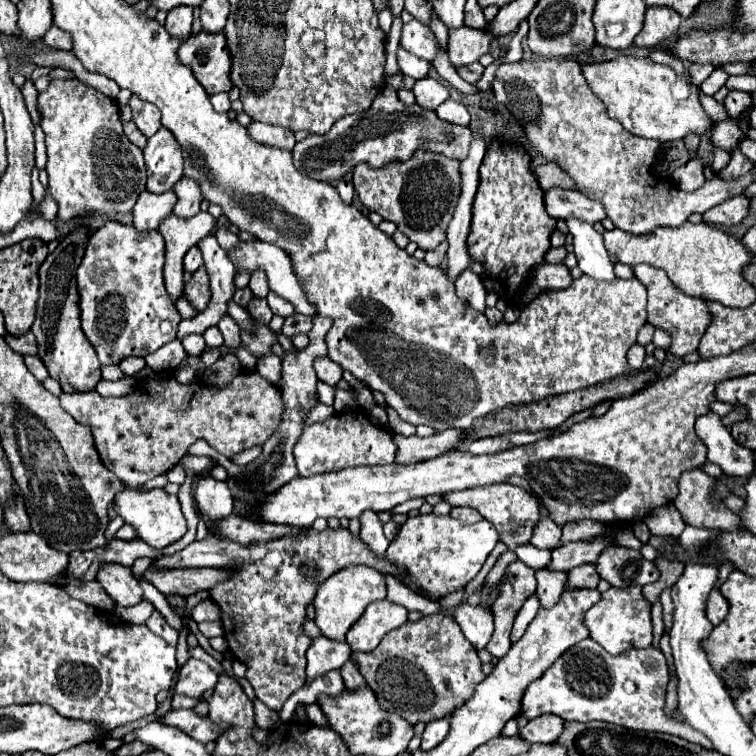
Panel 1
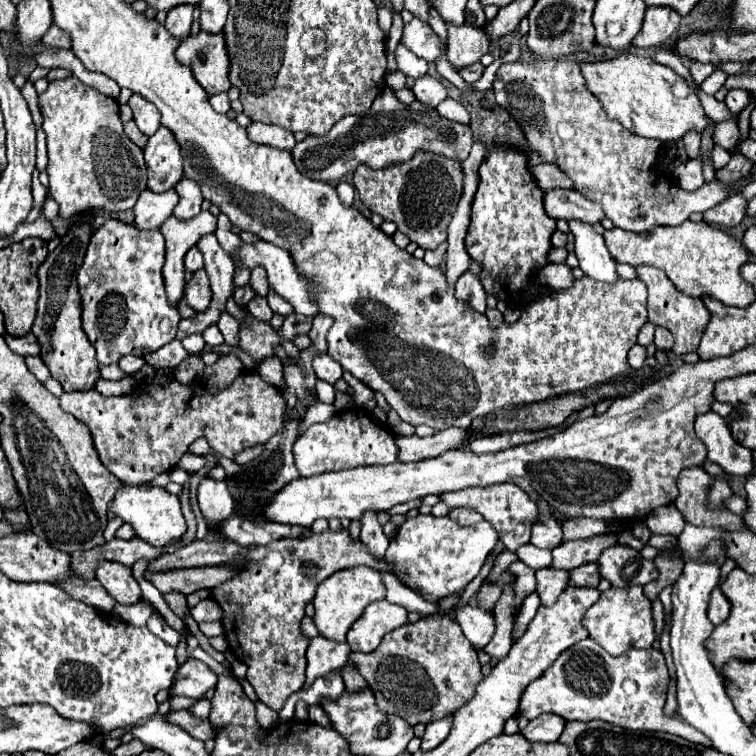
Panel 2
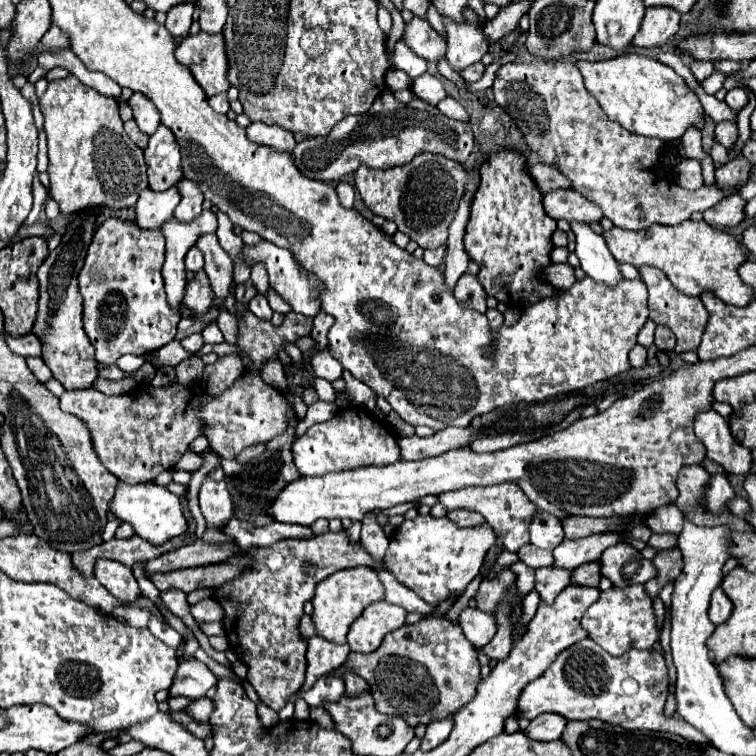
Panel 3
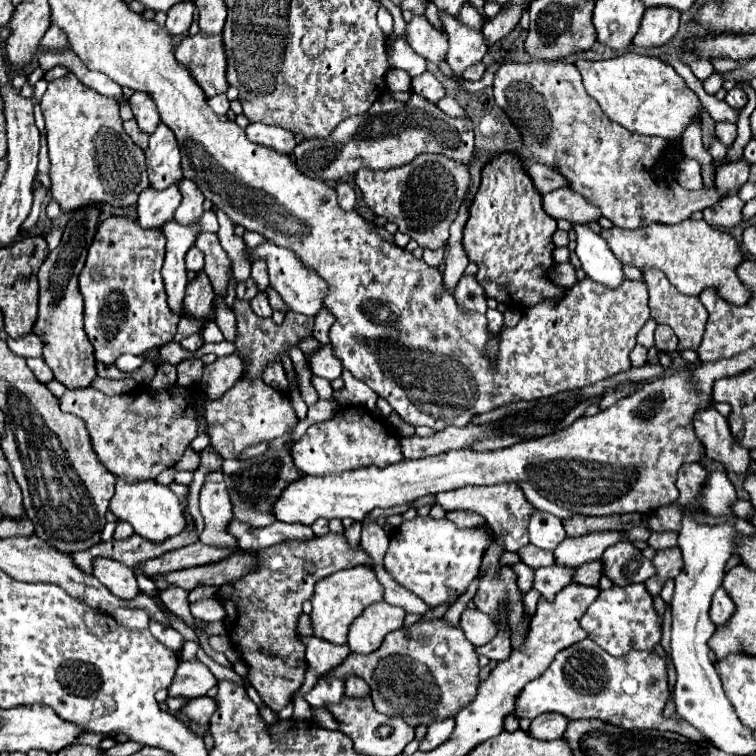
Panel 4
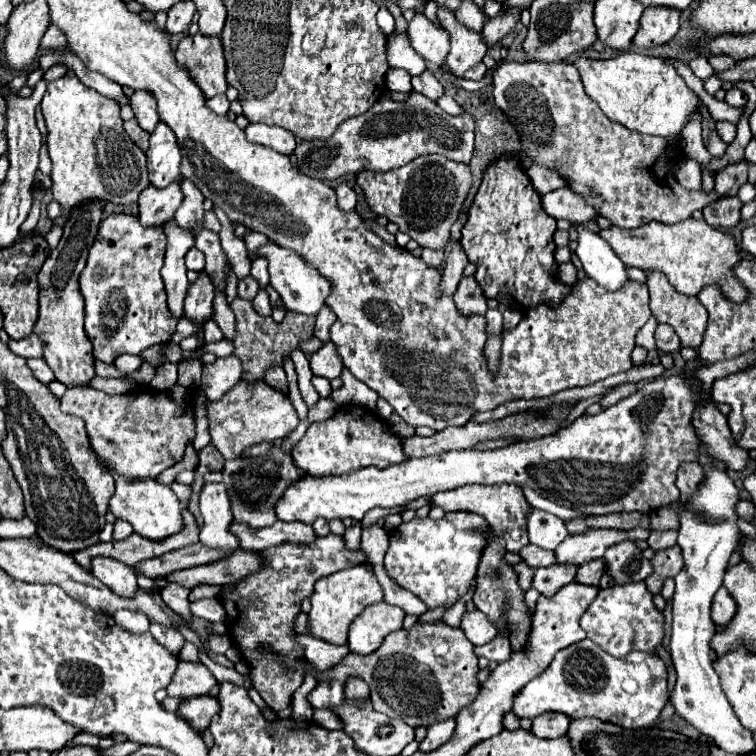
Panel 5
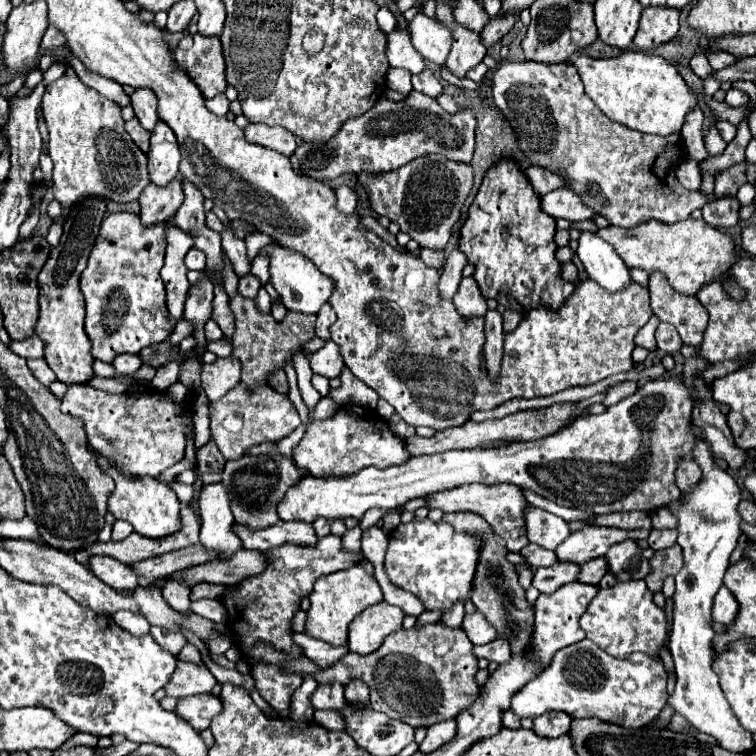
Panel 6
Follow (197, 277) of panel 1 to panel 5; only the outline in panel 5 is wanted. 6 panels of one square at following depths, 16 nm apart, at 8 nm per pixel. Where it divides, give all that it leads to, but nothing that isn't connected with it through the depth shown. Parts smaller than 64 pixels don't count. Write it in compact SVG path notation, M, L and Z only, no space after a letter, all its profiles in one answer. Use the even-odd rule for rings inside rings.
M200 272L200 278L188 286L184 300L184 316L204 324L212 314L214 288L206 272Z

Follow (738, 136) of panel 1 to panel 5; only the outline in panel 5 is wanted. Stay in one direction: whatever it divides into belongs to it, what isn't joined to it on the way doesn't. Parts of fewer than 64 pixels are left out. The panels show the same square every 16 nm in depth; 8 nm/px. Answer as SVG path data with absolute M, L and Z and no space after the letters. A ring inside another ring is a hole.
M718 122L718 124L716 124L716 130L718 130L718 136L722 138L724 144L730 144L730 142L736 138L736 124Z

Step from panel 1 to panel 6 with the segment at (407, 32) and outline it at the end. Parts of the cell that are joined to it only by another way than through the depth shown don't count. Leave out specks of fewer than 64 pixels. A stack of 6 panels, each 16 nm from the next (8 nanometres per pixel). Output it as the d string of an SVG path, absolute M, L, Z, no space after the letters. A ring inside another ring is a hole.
M418 14L408 24L408 34L410 34L412 46L416 48L416 52L422 58L426 58L438 66L442 66L446 62L446 56L452 46L452 34L448 32L448 28L442 22L432 20L424 14Z

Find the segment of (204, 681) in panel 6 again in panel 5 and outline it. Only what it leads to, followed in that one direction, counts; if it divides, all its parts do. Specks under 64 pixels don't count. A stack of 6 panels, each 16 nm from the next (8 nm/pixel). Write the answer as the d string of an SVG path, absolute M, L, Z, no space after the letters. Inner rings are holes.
M178 662L176 676L166 690L168 696L188 698L208 694L212 686L216 686L216 678L202 662Z

